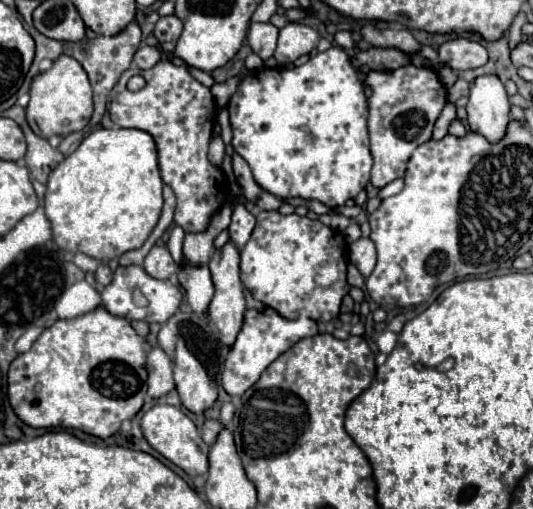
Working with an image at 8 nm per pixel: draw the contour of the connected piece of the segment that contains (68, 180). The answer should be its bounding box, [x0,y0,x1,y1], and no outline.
[45,127,163,261]

